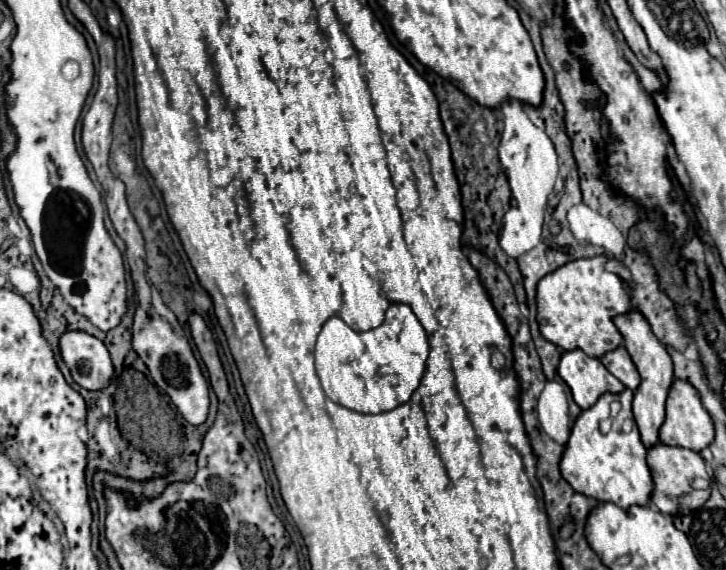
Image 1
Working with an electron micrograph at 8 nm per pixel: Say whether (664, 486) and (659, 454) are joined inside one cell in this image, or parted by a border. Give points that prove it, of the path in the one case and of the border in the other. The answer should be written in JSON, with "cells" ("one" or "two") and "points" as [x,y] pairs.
{"cells":"one","points":[[669,470]]}

